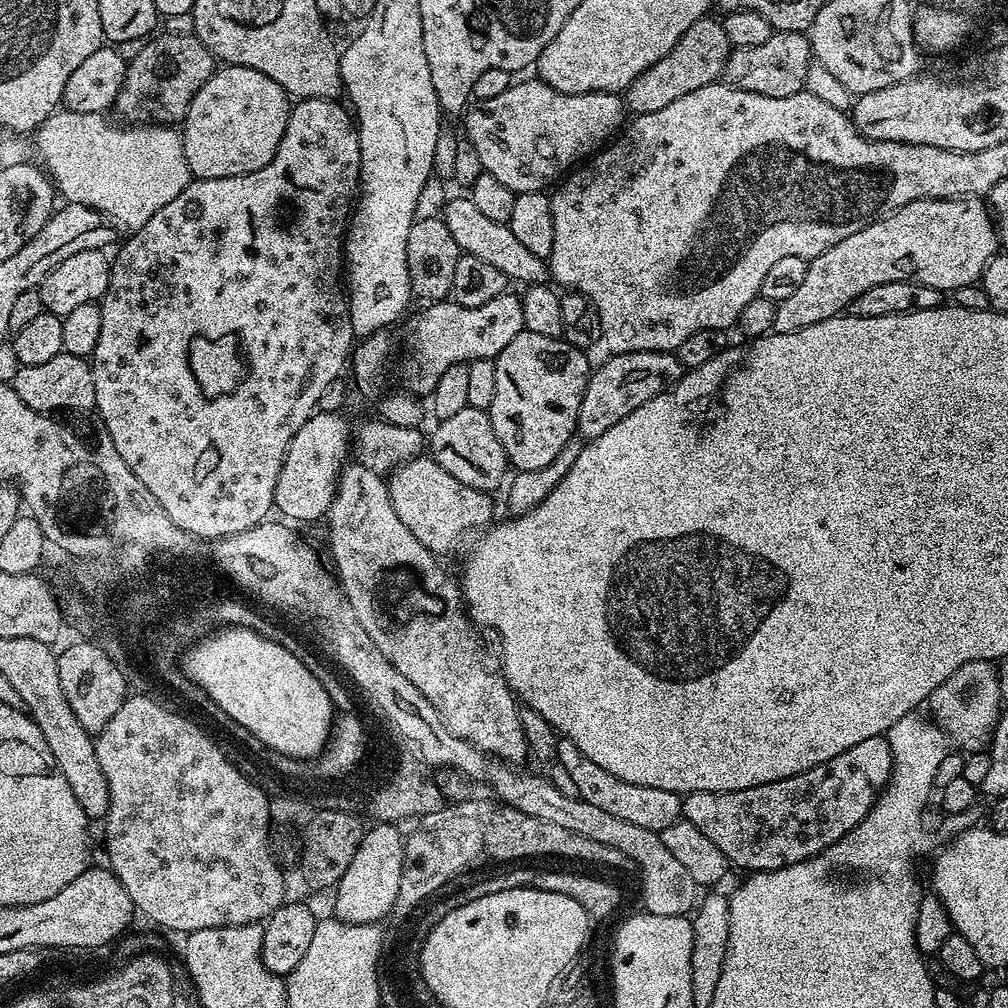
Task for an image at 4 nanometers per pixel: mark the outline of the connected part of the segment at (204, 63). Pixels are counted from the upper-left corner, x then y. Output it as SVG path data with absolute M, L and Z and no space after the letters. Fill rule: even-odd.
M195 34L153 35L142 46L142 50L138 50L138 54L128 61L126 78L122 82L122 90L118 90L114 112L121 116L119 117L121 121L132 126L175 125L183 121L194 94L198 94L198 90L211 78L217 68L218 64L211 50Z

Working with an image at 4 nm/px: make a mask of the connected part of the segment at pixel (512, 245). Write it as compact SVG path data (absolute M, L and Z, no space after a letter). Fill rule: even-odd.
M467 195L454 197L445 206L444 212L442 211L442 219L450 234L454 234L454 242L458 242L463 255L482 258L482 262L502 270L502 274L506 274L509 281L516 283L517 280L520 286L549 283L550 273L545 257L531 253L507 224L486 218L486 214L481 214L478 206L474 206L474 202Z

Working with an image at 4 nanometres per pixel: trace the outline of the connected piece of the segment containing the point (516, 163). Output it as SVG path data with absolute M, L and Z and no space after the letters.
M533 78L524 80L521 84L520 81L514 82L506 90L502 90L502 94L473 105L464 116L464 134L477 151L484 170L502 186L520 195L545 191L551 187L548 185L552 182L554 184L559 181L580 161L602 148L623 125L624 116L626 117L625 101L615 92L566 94L554 90L539 78Z

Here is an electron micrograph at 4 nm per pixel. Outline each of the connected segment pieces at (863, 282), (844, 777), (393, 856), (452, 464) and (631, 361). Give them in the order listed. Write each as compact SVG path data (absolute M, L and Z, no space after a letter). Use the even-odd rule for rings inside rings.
M983 199L911 200L897 212L815 256L802 286L777 303L772 331L797 332L814 322L841 315L862 290L882 286L882 282L913 280L950 294L958 286L977 283L997 252L994 217Z
M875 736L874 738L866 738L866 742L858 742L858 746L850 746L850 750L842 750L842 754L830 758L830 762L822 762L802 774L794 774L790 778L782 778L778 782L766 782L762 786L750 786L750 790L734 790L733 792L698 790L697 792L687 793L682 800L682 816L683 819L689 820L694 826L698 826L698 830L702 830L702 834L706 834L706 838L710 838L710 842L714 842L714 846L718 846L718 850L722 850L722 854L727 858L729 865L736 867L737 864L738 867L745 868L745 873L748 874L769 872L770 870L778 870L787 864L797 864L803 860L810 860L827 850L831 844L837 844L846 834L850 834L868 816L869 810L872 809L873 804L884 791L891 776L892 751L884 736Z
M376 822L365 831L362 842L350 861L346 874L334 885L336 911L334 916L345 924L373 924L393 911L398 886L402 879L405 837L395 823Z
M463 408L458 410L458 414L439 421L435 426L437 428L433 430L432 436L430 432L430 456L440 463L442 470L454 474L458 482L480 492L488 492L500 483L500 487L505 483L510 472L508 455L502 442L498 442L498 434L494 434L492 420L485 409Z
M618 352L607 358L605 364L597 368L595 365L582 394L582 406L578 406L576 431L585 441L606 434L614 422L622 422L626 414L665 392L679 382L686 371L679 358L670 352Z

